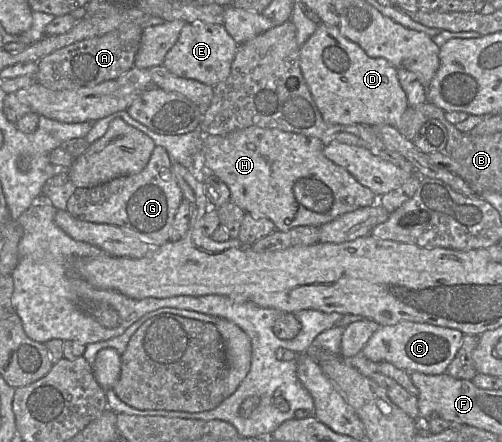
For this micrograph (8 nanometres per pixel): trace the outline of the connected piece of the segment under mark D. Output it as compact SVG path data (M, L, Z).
M321 23L300 47L300 68L312 97L328 124L395 126L408 108L407 94L397 75L397 69L384 58L371 58L355 42L344 37L338 28Z

